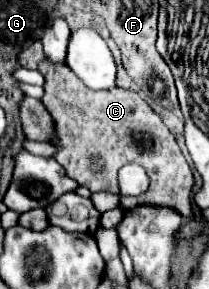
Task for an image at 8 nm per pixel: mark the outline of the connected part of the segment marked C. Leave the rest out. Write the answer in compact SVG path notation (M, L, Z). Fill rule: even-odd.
M41 41L31 43L27 49L23 49L17 55L17 61L21 67L27 69L37 69L43 77L45 77L45 93L41 97L41 103L45 105L45 109L51 113L53 121L55 121L55 137L51 139L51 143L55 145L55 155L53 159L67 171L67 175L71 179L75 179L79 185L89 187L89 191L111 191L113 195L119 197L119 205L121 209L129 209L135 205L143 205L143 203L155 203L155 205L167 205L173 207L181 217L191 217L191 185L193 185L193 177L191 177L191 167L187 165L185 157L181 155L181 149L177 145L177 141L173 139L173 135L169 133L169 129L165 127L165 123L161 121L161 117L135 93L135 91L127 91L121 87L115 89L103 89L103 91L93 91L87 89L79 77L75 77L75 73L71 73L71 69L67 69L65 63L51 63L45 53L43 53L43 45ZM91 155L99 155L105 161L105 171L101 173L93 173L87 169L87 159ZM127 163L139 163L143 165L143 169L149 175L149 189L137 197L123 197L119 193L119 185L117 185L117 171L127 165Z

